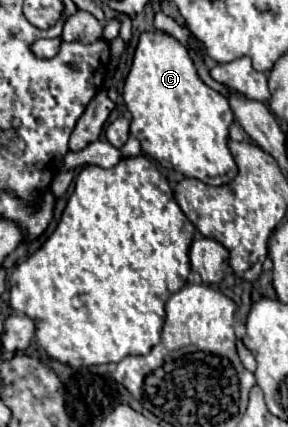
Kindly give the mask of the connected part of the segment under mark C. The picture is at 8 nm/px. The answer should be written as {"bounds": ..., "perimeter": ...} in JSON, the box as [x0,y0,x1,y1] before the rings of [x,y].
{"bounds":[123,31,237,185],"perimeter":[[[163,31],[139,35],[133,65],[123,87],[123,101],[133,115],[131,135],[139,139],[143,153],[163,167],[177,169],[185,177],[195,177],[207,185],[233,181],[237,165],[227,147],[229,125],[233,123],[229,101],[201,81],[187,47],[175,37]]]}

